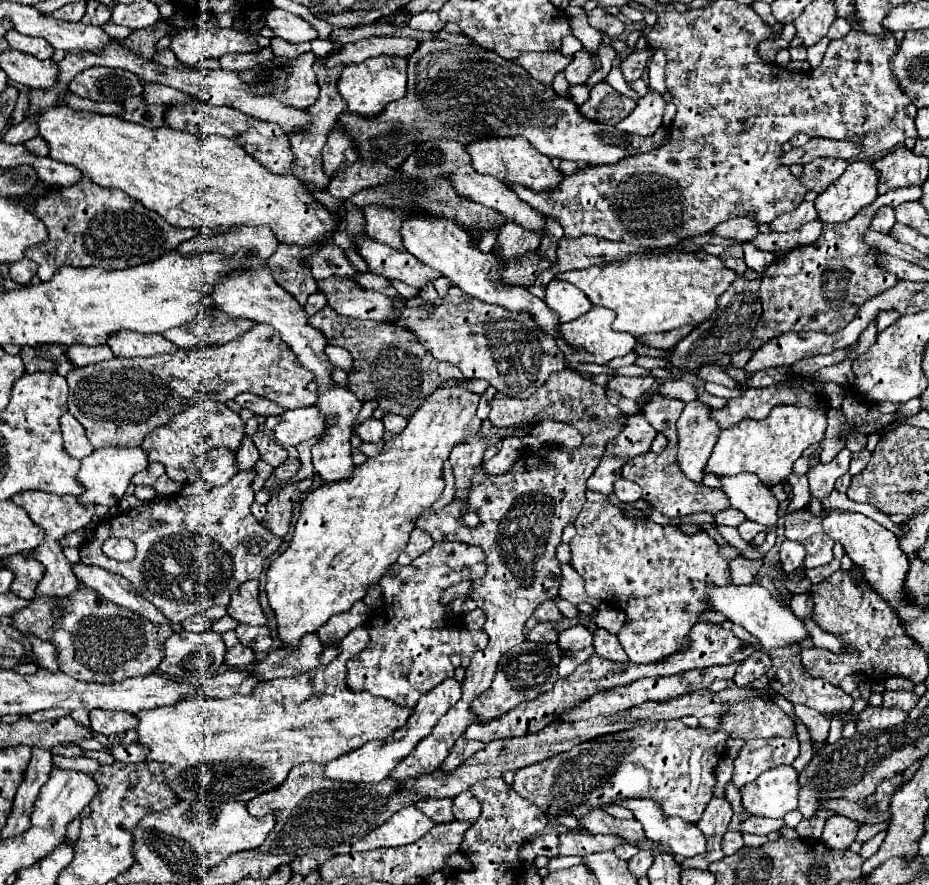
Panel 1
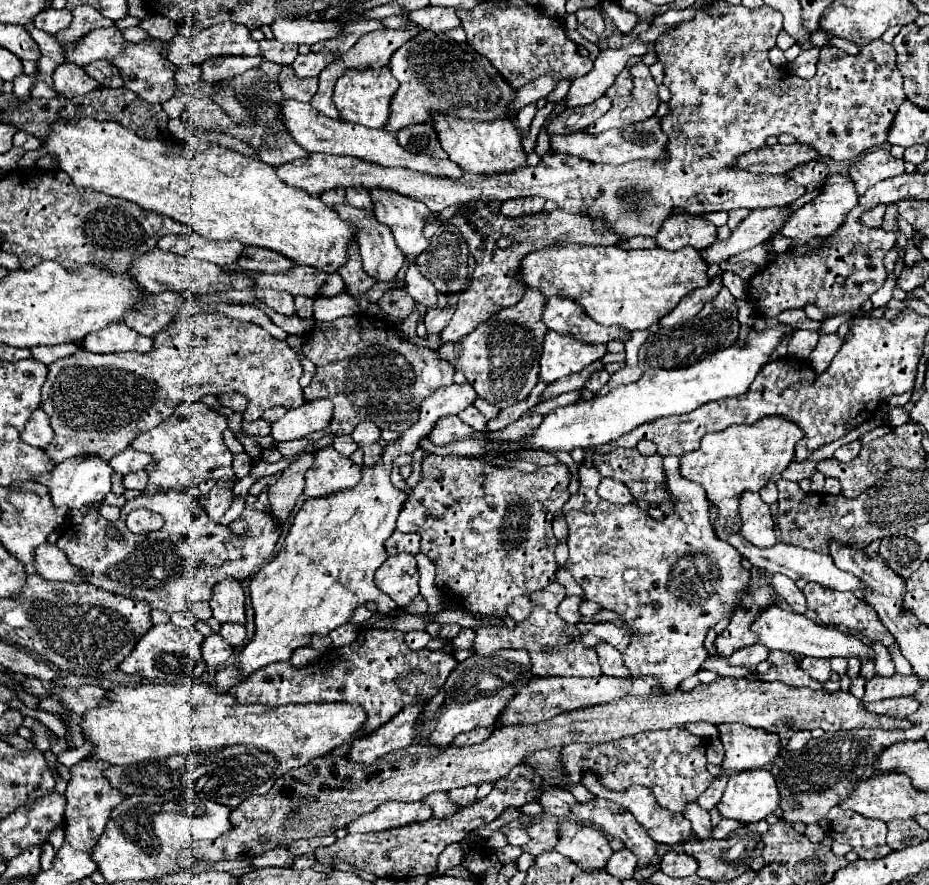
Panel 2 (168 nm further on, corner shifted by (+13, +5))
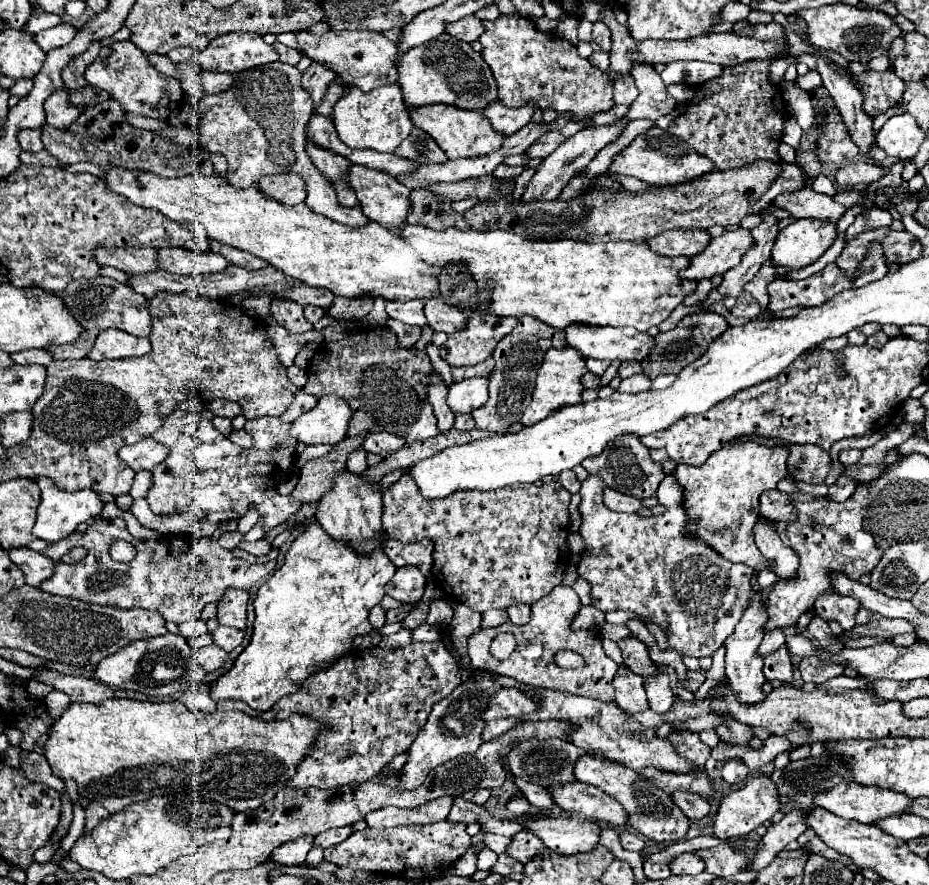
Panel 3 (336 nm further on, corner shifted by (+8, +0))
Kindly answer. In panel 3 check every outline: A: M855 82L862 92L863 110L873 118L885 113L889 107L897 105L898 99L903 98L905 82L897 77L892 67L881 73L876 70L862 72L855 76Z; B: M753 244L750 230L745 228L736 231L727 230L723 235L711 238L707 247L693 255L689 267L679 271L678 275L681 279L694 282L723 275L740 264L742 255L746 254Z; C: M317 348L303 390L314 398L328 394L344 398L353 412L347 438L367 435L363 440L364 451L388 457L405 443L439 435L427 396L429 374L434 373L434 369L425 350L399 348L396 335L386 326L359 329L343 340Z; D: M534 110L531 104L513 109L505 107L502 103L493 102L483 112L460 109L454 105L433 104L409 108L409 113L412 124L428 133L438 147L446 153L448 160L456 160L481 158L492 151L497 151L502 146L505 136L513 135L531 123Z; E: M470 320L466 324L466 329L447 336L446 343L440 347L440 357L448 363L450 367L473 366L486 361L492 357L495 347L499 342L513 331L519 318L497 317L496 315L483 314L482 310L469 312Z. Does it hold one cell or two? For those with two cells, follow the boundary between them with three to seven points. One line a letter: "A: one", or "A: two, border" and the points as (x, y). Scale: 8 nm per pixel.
A: one
B: one
C: two, border (366, 434), (381, 431), (391, 432), (397, 434), (405, 442)
D: two, border (483, 112), (491, 126), (504, 136)
E: one

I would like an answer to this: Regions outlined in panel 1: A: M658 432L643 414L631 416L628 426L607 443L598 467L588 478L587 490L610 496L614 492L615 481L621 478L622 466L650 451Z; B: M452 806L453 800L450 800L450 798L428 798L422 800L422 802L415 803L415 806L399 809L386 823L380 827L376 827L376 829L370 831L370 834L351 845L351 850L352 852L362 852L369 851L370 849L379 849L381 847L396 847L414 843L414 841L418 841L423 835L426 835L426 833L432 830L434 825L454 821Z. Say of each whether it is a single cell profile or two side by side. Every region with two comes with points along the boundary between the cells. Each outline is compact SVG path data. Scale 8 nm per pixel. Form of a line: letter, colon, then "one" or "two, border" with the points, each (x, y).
A: one
B: two, border (415, 805), (425, 813), (436, 824)

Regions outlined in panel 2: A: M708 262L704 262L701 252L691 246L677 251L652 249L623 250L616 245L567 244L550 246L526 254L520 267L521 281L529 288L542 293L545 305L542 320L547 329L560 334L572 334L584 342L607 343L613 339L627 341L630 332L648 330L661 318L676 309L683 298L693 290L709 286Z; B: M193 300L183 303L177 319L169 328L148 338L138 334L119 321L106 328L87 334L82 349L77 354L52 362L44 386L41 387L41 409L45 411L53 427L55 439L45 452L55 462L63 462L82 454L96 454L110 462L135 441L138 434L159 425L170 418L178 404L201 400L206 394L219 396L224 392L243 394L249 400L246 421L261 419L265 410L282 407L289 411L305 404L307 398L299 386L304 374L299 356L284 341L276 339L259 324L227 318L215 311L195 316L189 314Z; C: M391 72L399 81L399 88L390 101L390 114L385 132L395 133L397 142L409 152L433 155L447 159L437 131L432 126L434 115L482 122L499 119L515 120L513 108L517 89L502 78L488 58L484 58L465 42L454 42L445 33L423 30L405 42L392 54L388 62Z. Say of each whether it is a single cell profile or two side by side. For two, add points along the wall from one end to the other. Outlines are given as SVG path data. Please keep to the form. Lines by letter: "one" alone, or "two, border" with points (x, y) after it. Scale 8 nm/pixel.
A: two, border (545, 300), (554, 295), (570, 297), (594, 321), (606, 326), (622, 326), (630, 331)
B: two, border (154, 338), (153, 346), (146, 352), (133, 350), (96, 353), (82, 349)
C: two, border (431, 123), (413, 123), (406, 125), (395, 133)

